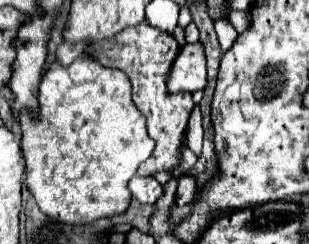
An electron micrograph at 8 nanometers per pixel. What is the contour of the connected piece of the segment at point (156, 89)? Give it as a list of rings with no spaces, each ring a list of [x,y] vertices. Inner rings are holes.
[[[144,19],[140,25],[118,33],[118,37],[114,37],[112,41],[94,43],[84,51],[86,57],[98,61],[100,65],[116,67],[116,69],[124,71],[132,83],[132,101],[140,109],[140,113],[146,117],[148,133],[156,141],[154,153],[138,167],[138,175],[142,175],[142,177],[154,175],[158,171],[170,171],[182,159],[180,157],[180,139],[182,139],[182,133],[186,129],[188,117],[194,109],[194,101],[192,101],[190,93],[170,95],[166,91],[166,85],[164,85],[166,73],[168,73],[178,49],[180,47],[172,35],[152,27]]]

